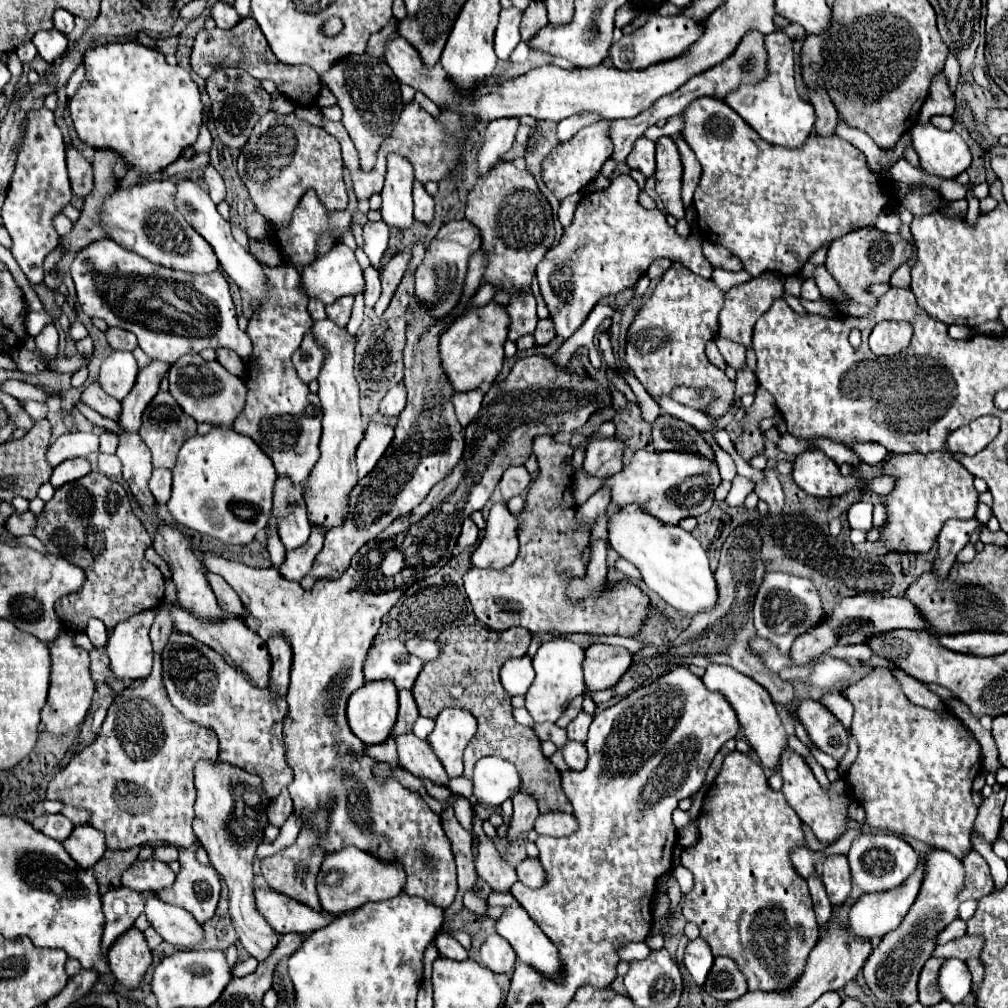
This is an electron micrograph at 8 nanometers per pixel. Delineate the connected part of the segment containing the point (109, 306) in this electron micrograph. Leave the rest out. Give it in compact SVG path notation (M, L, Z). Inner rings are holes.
M103 238L77 252L71 276L83 312L133 332L149 358L173 364L177 358L199 354L205 348L231 348L243 360L251 354L251 340L237 326L229 284L221 270L209 274L169 270Z

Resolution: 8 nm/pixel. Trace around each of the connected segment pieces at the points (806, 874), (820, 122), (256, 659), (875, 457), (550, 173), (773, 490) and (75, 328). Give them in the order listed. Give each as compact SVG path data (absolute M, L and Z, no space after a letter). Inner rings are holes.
M795 848L793 854L791 854L791 862L795 866L795 870L805 878L809 880L813 874L815 874L815 868L817 868L817 862L819 858L827 856L827 852L815 852L811 848Z
M821 88L817 90L809 90L809 98L815 106L815 134L819 136L835 136L835 126L839 122L837 110L833 108L831 100L825 96L825 92L821 92Z
M173 602L173 620L175 620L175 628L177 630L187 632L187 634L195 636L197 640L201 640L203 644L211 646L215 652L219 652L225 658L225 662L229 666L233 666L239 672L243 672L251 680L251 684L267 688L269 668L271 668L267 644L253 630L249 630L245 626L245 622L235 620L233 616L225 616L225 620L221 620L221 624L201 624L201 620L193 620L193 616L185 616L185 612L181 612L175 602Z
M861 444L861 448L853 448L853 450L859 454L859 458L865 464L871 464L871 466L881 464L887 458L887 454L889 454L887 448L879 446L879 444Z
M599 120L599 122L583 128L581 132L577 132L577 136L573 136L573 140L565 142L565 144L557 144L553 148L553 152L543 160L543 166L541 166L543 182L553 190L553 194L559 200L565 200L569 194L579 192L583 186L587 186L591 180L595 180L601 166L611 158L613 144L607 134L609 126L611 126L609 120Z
M765 470L765 482L755 486L755 494L759 496L759 500L767 502L771 516L783 512L783 490L779 484L779 474L775 470Z
M74 307L74 311L76 313L76 320L71 325L69 334L70 334L70 337L75 342L77 342L77 341L85 338L86 336L88 336L88 331L85 328L85 326L82 324L82 322L79 320L79 318L78 318L78 312L77 312L77 309L75 307Z

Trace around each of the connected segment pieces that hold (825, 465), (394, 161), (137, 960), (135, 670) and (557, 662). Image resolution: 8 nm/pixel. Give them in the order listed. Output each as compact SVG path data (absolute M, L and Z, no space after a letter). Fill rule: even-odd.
M821 450L799 454L793 462L791 476L803 492L817 498L843 496L849 490L861 486L859 478L843 478L839 466Z
M389 156L387 178L381 190L383 206L381 218L385 224L397 226L401 230L413 226L413 168L403 156Z
M131 928L117 940L113 948L109 948L107 964L117 980L127 990L135 990L143 984L145 972L151 966L151 950L143 938L143 932Z
M141 612L137 616L133 616L133 620L125 620L121 624L117 624L115 630L109 632L109 642L105 646L107 656L109 656L109 668L113 672L113 676L117 680L123 678L145 678L149 676L151 668L153 668L153 646L149 640L149 628L153 624L153 612Z
M553 634L547 638L537 654L533 656L533 668L535 668L535 680L525 694L525 708L533 716L535 724L543 722L557 722L561 714L565 712L569 700L573 700L577 694L585 692L585 680L583 680L583 660L585 660L585 646L571 642L569 638L563 638L561 634Z

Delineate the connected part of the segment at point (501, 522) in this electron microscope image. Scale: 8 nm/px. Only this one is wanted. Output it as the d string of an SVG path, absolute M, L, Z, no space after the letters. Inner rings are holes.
M495 502L487 516L485 534L471 556L477 568L505 568L519 552L517 518L509 512L505 502Z

